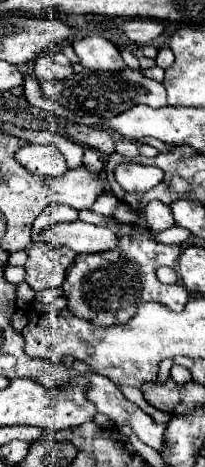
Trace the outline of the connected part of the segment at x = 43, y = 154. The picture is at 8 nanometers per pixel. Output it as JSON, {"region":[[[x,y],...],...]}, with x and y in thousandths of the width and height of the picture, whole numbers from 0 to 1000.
{"region":[[[132,308],[127,317],[88,321],[88,347],[127,355],[166,373],[215,377],[293,377],[332,364],[322,343],[263,310]]]}

